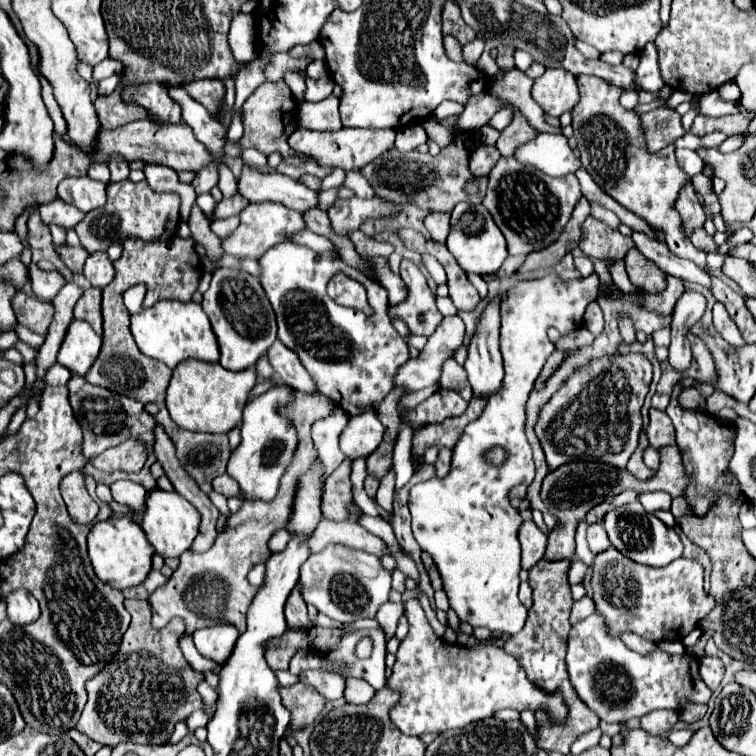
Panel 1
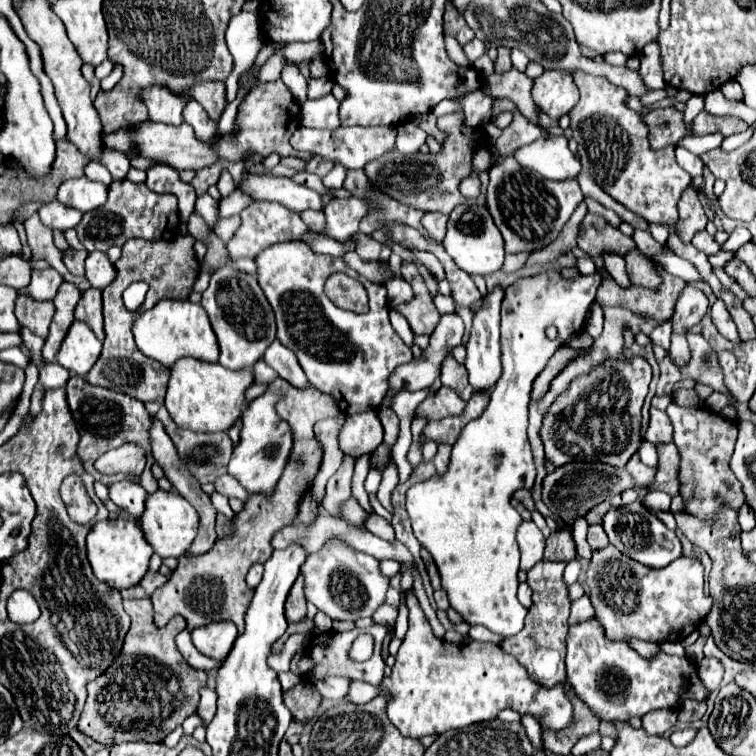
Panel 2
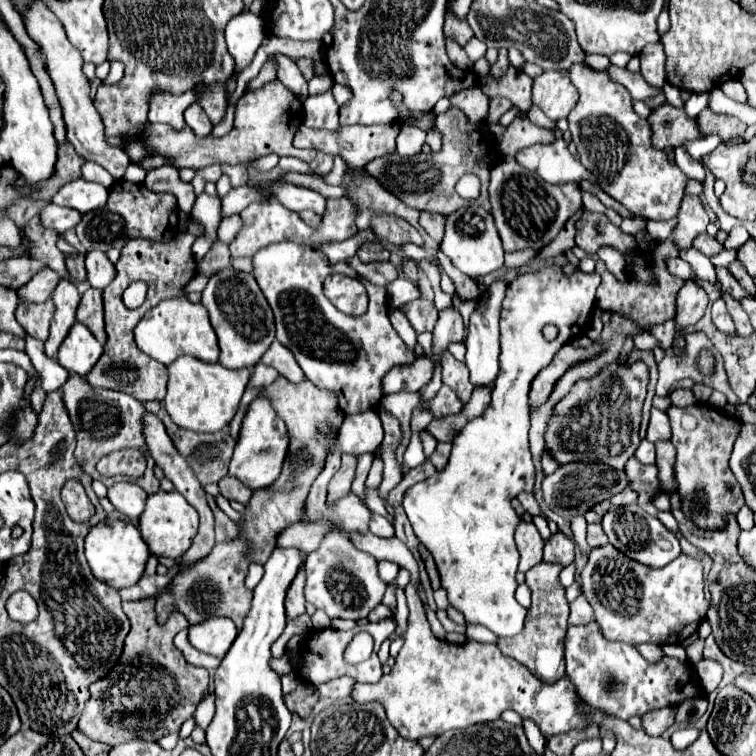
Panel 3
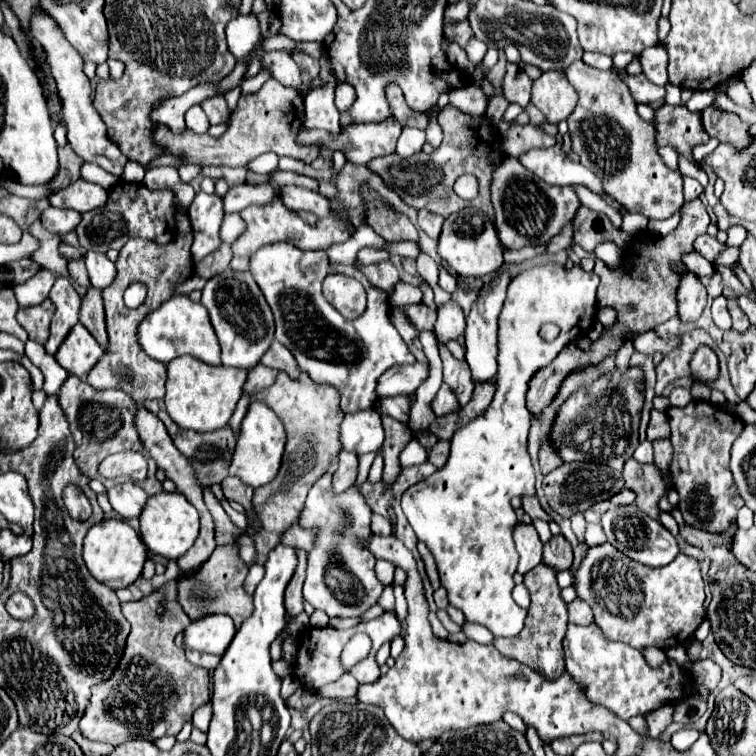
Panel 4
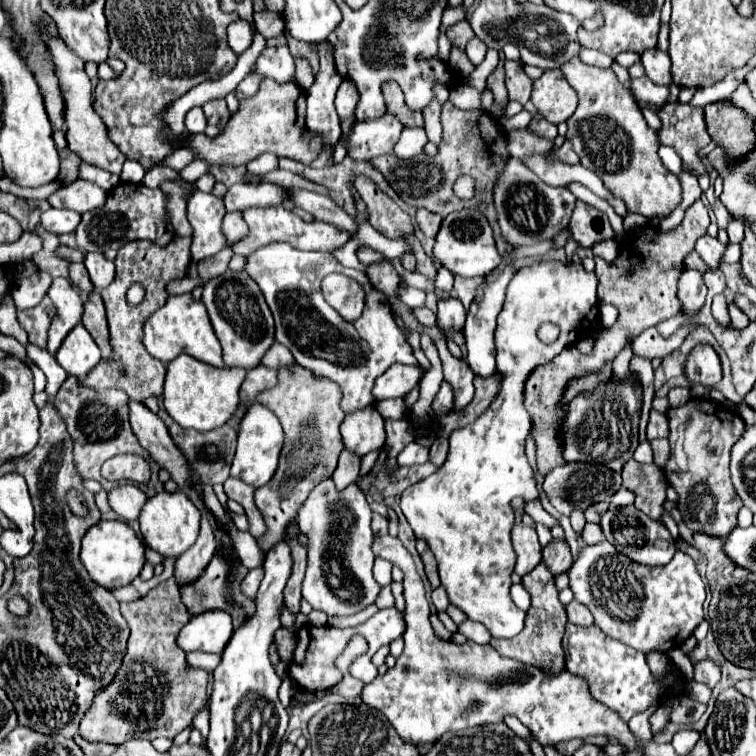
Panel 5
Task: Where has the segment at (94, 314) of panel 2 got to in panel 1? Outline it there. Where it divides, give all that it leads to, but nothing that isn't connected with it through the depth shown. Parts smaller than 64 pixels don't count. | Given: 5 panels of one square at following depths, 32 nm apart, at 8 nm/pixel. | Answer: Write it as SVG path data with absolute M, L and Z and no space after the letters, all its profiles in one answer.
M88 288L84 290L82 298L74 308L74 318L86 320L98 336L102 336L102 288Z

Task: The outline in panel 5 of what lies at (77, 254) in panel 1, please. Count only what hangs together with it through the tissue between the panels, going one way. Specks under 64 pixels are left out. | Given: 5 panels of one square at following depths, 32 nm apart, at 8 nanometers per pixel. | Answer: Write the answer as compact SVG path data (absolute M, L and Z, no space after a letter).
M72 262L70 264L70 280L86 294L92 290L92 282L88 278L88 270L84 268L84 262Z

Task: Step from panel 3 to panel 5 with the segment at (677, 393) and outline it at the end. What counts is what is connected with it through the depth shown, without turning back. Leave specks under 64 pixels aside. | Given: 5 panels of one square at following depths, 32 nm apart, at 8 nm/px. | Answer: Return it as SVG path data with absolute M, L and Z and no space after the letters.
M672 388L668 392L668 400L670 400L670 406L682 406L684 402L690 400L690 390L688 388Z

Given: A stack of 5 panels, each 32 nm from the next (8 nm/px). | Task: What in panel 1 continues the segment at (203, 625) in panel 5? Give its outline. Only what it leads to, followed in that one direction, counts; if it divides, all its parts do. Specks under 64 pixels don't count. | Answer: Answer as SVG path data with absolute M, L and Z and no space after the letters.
M214 624L214 626L208 626L208 628L202 628L200 632L194 632L192 638L194 638L194 644L196 644L196 650L208 658L208 660L214 660L216 664L224 664L228 660L228 656L232 654L232 648L238 640L238 630L232 628L232 624Z

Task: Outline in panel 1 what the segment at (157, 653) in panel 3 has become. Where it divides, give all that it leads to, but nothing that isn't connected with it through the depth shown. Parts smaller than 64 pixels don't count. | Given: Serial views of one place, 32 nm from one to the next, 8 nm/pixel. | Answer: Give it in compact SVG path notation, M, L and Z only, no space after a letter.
M126 600L126 608L132 614L130 628L122 636L120 648L114 660L108 662L108 668L86 682L88 702L76 730L104 746L116 746L128 740L166 744L176 722L186 720L194 710L204 708L196 690L204 676L182 656L178 640L184 634L184 622L180 618L172 620L166 628L156 630L150 624L152 608L148 600Z

